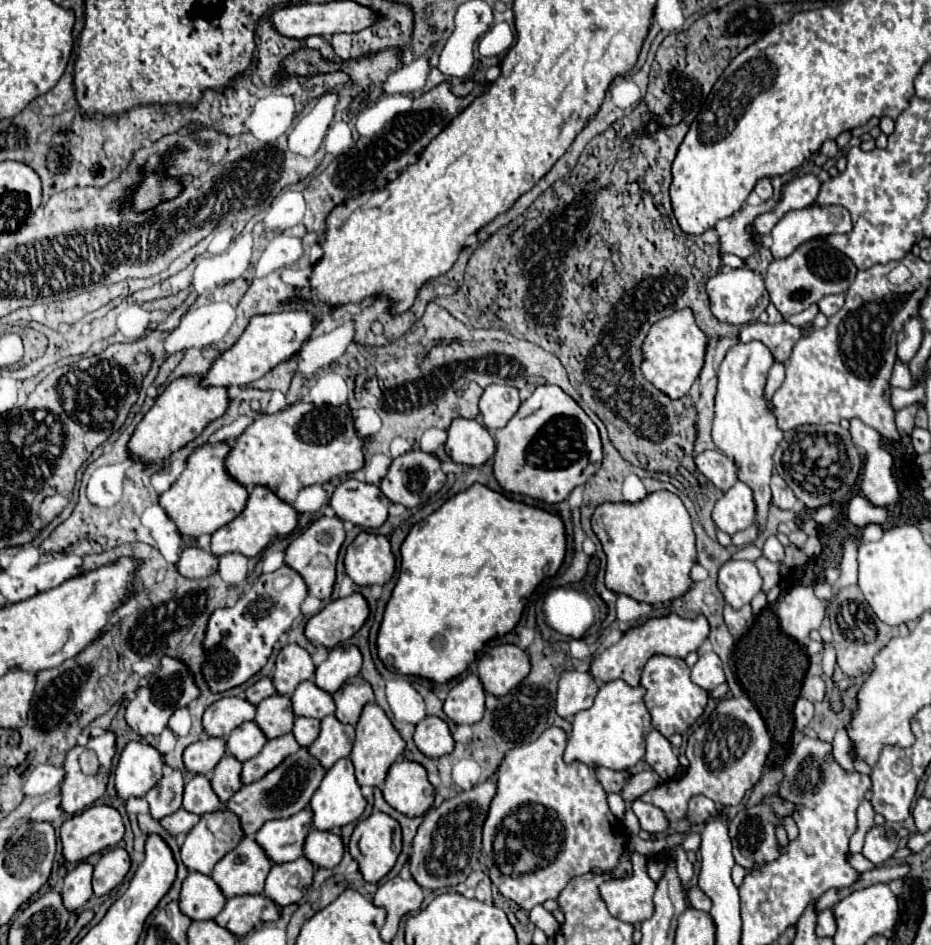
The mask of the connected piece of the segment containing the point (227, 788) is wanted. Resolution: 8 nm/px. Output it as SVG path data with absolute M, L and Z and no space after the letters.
M226 754L214 768L214 776L210 782L212 790L218 794L222 802L228 802L228 798L232 798L232 794L236 794L244 786L240 772L242 772L242 762L238 758L232 758L232 754Z

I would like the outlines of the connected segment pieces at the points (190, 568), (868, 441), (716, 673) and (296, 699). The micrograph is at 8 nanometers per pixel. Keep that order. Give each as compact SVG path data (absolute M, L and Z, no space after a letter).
M194 546L186 548L180 554L180 562L176 564L176 570L180 570L184 578L208 578L210 574L216 572L216 568L218 568L218 558Z
M852 418L850 420L850 434L852 434L852 440L858 448L864 448L864 450L870 450L870 448L876 448L880 444L880 432L878 430L872 430L872 426L864 426L864 422L860 422L860 418Z
M714 652L698 658L698 662L692 668L692 682L704 688L706 692L712 692L716 686L726 682L722 662Z
M302 682L294 696L292 696L292 708L296 716L310 716L322 720L328 714L334 714L336 704L332 702L332 694L326 690L320 690L314 682Z

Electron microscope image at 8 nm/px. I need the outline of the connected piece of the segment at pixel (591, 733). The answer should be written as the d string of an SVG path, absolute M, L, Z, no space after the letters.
M614 680L614 682L606 682L600 686L592 708L578 712L572 718L572 732L568 736L568 744L566 744L566 752L564 752L564 762L572 764L572 762L584 762L590 768L610 768L610 770L628 770L632 766L636 766L642 758L644 758L644 738L646 734L652 730L650 724L650 714L642 702L644 696L644 688L630 688L626 682L622 680Z

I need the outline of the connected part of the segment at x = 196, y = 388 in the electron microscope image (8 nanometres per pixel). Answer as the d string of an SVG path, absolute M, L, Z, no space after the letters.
M200 376L174 380L156 398L154 406L144 414L144 418L136 426L136 430L128 442L128 452L134 460L142 462L144 466L160 464L172 452L190 444L212 420L220 418L226 412L226 408L228 408L226 388L200 386Z

